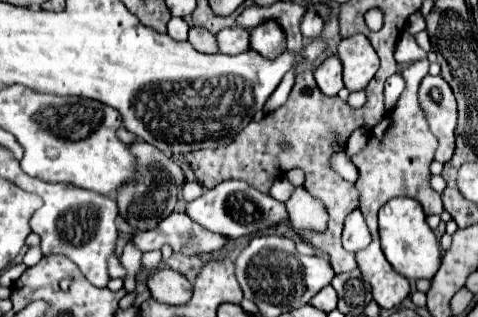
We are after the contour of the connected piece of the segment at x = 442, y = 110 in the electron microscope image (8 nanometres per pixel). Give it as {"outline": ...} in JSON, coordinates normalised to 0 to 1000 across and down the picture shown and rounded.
{"outline":[[[891,240],[879,265],[879,334],[891,360],[900,410],[912,423],[921,461],[908,505],[937,511],[950,486],[954,404],[954,309],[925,240]]]}

